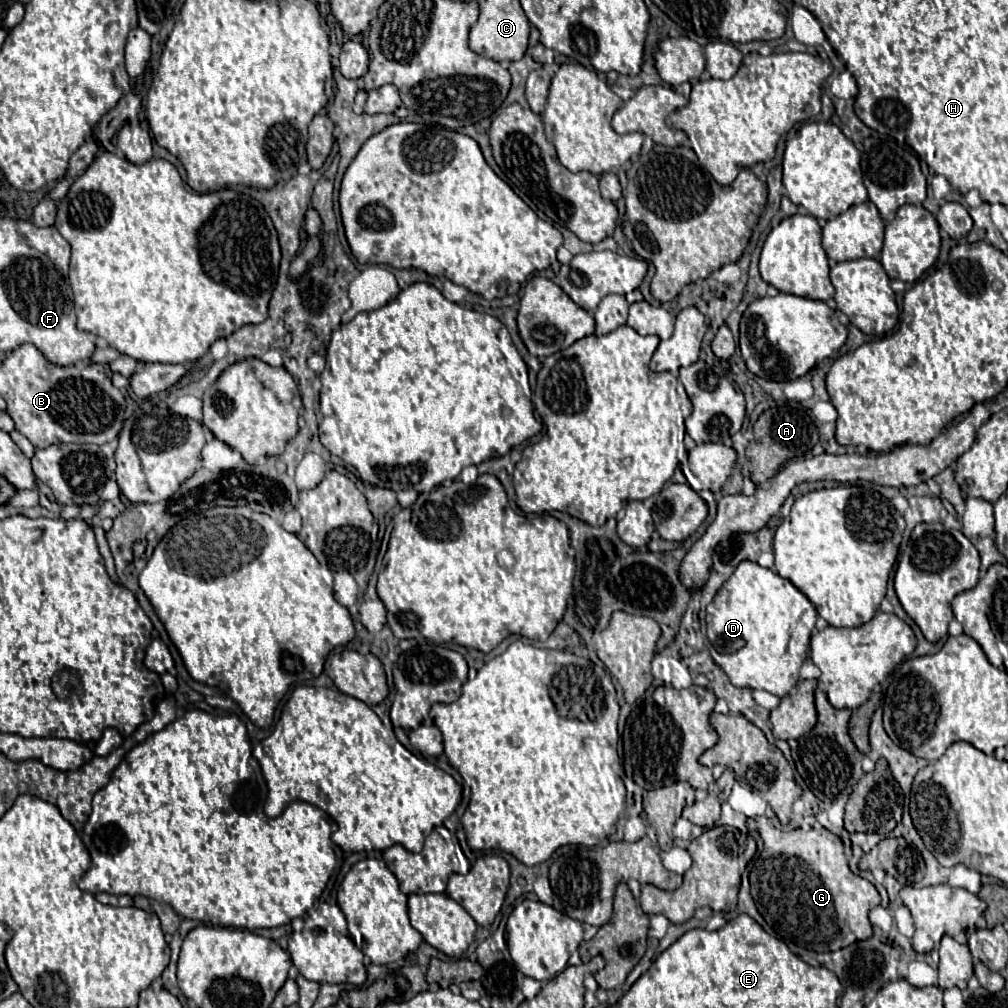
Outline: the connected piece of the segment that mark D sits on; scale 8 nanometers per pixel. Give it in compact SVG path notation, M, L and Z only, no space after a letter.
M742 561L728 581L720 587L712 603L706 607L706 627L708 627L708 651L714 663L728 675L734 687L762 689L784 697L798 681L798 671L804 659L808 657L810 635L818 613L812 601L796 589L788 579L776 575L770 569L760 567L752 561Z

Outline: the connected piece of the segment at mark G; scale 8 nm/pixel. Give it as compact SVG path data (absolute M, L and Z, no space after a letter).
M758 817L764 849L750 869L750 893L764 921L786 943L826 953L872 937L868 913L880 905L876 887L848 869L842 839L828 829L778 831L768 817Z

